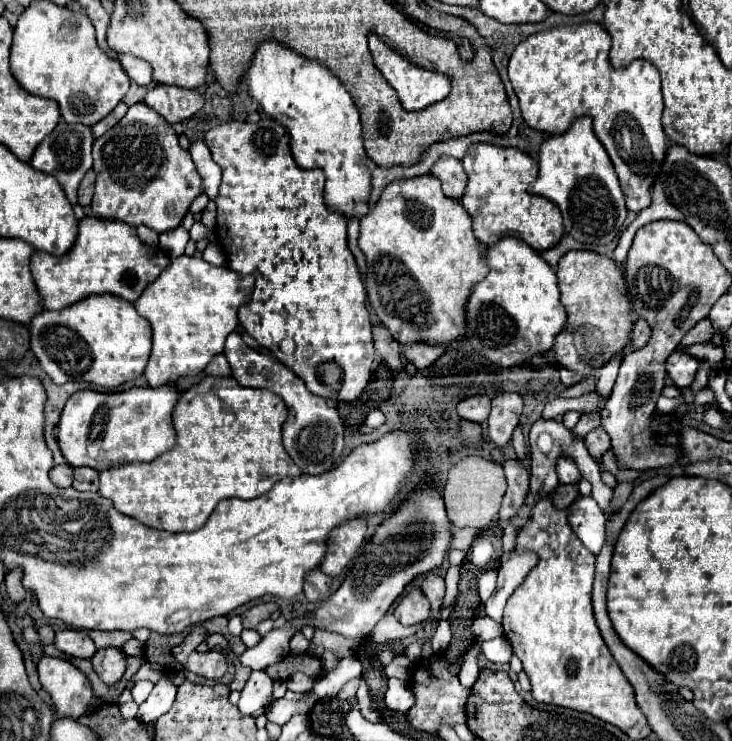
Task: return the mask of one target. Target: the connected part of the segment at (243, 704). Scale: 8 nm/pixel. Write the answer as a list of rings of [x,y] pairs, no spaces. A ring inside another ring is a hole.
[[[252,671],[250,679],[242,689],[238,709],[244,715],[258,715],[264,701],[272,695],[272,679],[264,671]]]

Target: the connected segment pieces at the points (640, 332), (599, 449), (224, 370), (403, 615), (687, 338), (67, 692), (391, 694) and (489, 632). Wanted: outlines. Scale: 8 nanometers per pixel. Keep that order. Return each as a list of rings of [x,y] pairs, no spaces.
[[[638,319],[632,327],[632,335],[630,335],[630,347],[632,349],[640,349],[648,343],[650,339],[650,329],[648,329],[648,323],[644,319]]]
[[[598,427],[598,429],[592,429],[592,431],[584,437],[584,443],[586,443],[590,455],[600,463],[602,453],[610,447],[610,437],[608,437],[608,433],[606,433],[602,427]]]
[[[218,353],[218,355],[214,355],[214,359],[208,363],[208,367],[206,367],[206,373],[208,375],[230,375],[230,365],[228,365],[228,361],[226,361],[226,357],[224,357],[224,353]]]
[[[420,587],[410,589],[396,605],[394,609],[394,617],[402,623],[402,625],[416,625],[424,619],[428,619],[430,615],[430,603],[426,599],[426,595],[420,591]]]
[[[702,319],[696,323],[682,339],[682,345],[694,345],[694,343],[706,343],[712,339],[712,325],[708,319]]]
[[[44,655],[38,661],[38,673],[40,683],[50,695],[58,717],[78,719],[90,709],[92,701],[98,699],[88,677],[70,661]]]
[[[388,679],[384,703],[392,711],[406,713],[406,709],[410,709],[414,705],[414,697],[412,697],[412,691],[408,689],[408,683],[400,681],[400,679]]]
[[[476,617],[472,623],[472,633],[478,641],[486,641],[486,639],[502,637],[504,631],[502,631],[502,625],[492,621],[490,617]]]

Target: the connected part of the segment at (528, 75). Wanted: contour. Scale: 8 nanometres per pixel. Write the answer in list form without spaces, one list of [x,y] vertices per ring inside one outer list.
[[[594,21],[538,31],[516,45],[508,77],[518,95],[522,117],[534,129],[556,135],[566,131],[580,113],[594,119],[594,133],[614,163],[626,207],[638,213],[650,205],[650,185],[668,149],[668,137],[660,123],[664,109],[660,73],[644,59],[616,69],[610,65],[608,51],[610,35]]]

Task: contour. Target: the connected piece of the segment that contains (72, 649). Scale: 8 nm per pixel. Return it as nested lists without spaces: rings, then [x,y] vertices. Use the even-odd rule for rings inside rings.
[[[84,629],[58,631],[54,637],[54,647],[66,655],[82,659],[92,659],[92,655],[96,653],[94,641],[88,637],[88,631]]]

